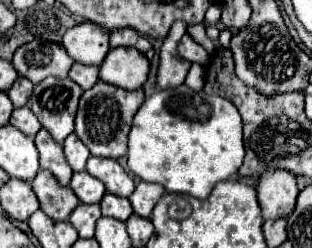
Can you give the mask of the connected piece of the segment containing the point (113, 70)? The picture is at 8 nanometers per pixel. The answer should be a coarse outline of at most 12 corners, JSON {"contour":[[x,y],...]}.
{"contour":[[111,48],[99,66],[105,84],[139,90],[149,60],[135,48]]}

